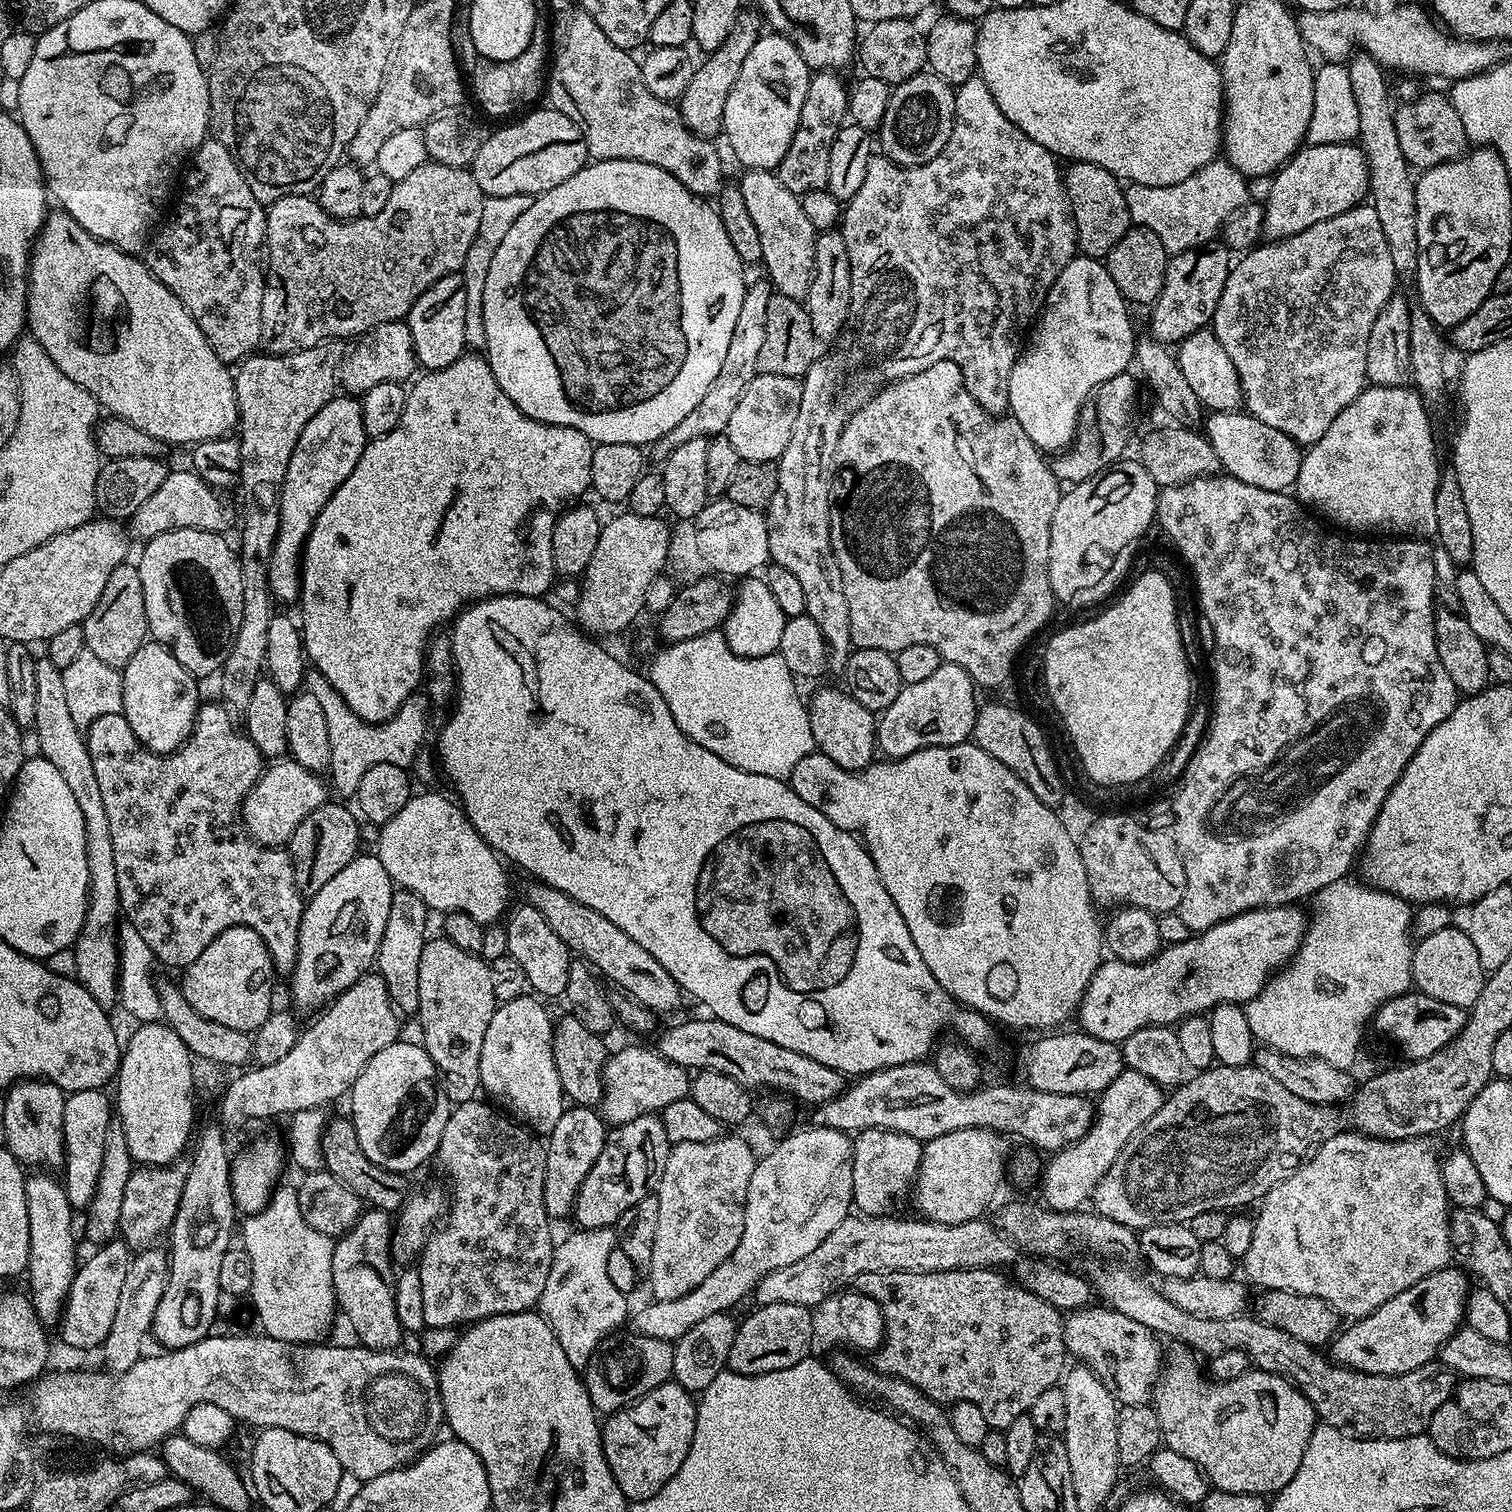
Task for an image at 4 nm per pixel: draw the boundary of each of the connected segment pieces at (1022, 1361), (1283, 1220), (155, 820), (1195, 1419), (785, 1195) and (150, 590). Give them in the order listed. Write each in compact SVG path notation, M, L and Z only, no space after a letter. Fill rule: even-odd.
M963 1268L962 1270L946 1270L945 1272L871 1272L858 1278L859 1287L874 1300L884 1315L886 1329L886 1368L889 1373L896 1374L904 1368L903 1375L910 1378L917 1387L928 1390L931 1384L936 1384L934 1399L943 1406L951 1406L958 1402L974 1402L986 1417L989 1429L1003 1430L1014 1422L1014 1418L1027 1416L1034 1406L1038 1394L1057 1387L1066 1372L1066 1349L1064 1347L1064 1321L1059 1308L1055 1308L1048 1300L1038 1298L1038 1294L1030 1294L1015 1279L1004 1277L1005 1273L991 1268Z
M1355 1130L1339 1132L1334 1138L1330 1138L1300 1165L1297 1172L1278 1182L1266 1193L1263 1200L1259 1201L1260 1213L1254 1216L1254 1239L1250 1241L1250 1250L1242 1257L1242 1272L1244 1268L1245 1274L1249 1276L1247 1279L1253 1285L1256 1283L1257 1289L1282 1290L1322 1298L1331 1308L1335 1308L1341 1317L1359 1318L1370 1315L1374 1310L1378 1310L1378 1306L1382 1306L1382 1302L1390 1302L1394 1294L1402 1294L1402 1290L1410 1290L1414 1282L1445 1267L1453 1259L1448 1225L1450 1201L1440 1173L1442 1160L1439 1155L1436 1157L1436 1142L1432 1138L1378 1140Z
M201 703L196 710L196 723L192 726L192 733L184 741L184 745L174 752L157 754L144 748L134 738L134 730L130 730L130 722L126 722L123 712L114 714L102 714L86 730L88 753L94 762L94 774L98 774L98 790L102 790L102 806L106 806L106 818L110 818L110 842L114 842L114 866L118 874L118 898L123 919L142 934L146 946L150 946L153 957L172 968L183 970L187 968L222 930L230 930L234 926L246 926L254 930L266 942L266 946L272 955L272 963L277 973L291 973L296 965L298 954L298 930L304 913L305 897L300 895L298 886L294 882L294 866L283 847L267 848L264 844L257 844L247 832L244 831L241 821L238 819L246 794L256 785L261 772L266 767L265 757L261 756L258 746L250 742L250 738L232 721L232 716L227 712L229 709L223 703Z
M1172 1346L1169 1352L1167 1349L1166 1359L1163 1361L1160 1370L1160 1379L1156 1381L1156 1386L1152 1390L1152 1399L1150 1401L1152 1407L1155 1408L1158 1414L1160 1434L1163 1443L1170 1450L1174 1450L1174 1454L1182 1454L1182 1458L1190 1458L1190 1462L1197 1464L1204 1471L1204 1477L1207 1478L1209 1485L1217 1492L1254 1494L1255 1496L1263 1496L1265 1498L1281 1492L1290 1482L1290 1478L1294 1478L1294 1474L1298 1474L1298 1466L1302 1466L1302 1454L1306 1454L1306 1446L1310 1442L1310 1434L1316 1429L1318 1423L1314 1406L1302 1395L1299 1388L1287 1376L1275 1376L1272 1372L1249 1370L1246 1374L1242 1374L1233 1380L1213 1380L1205 1375L1202 1371L1202 1364L1199 1364L1199 1362L1201 1363L1197 1353L1193 1352L1190 1348Z
M807 1126L801 1132L793 1131L793 1136L785 1135L780 1145L773 1152L761 1155L754 1166L754 1174L750 1174L750 1186L746 1190L746 1218L742 1238L738 1238L738 1246L734 1246L734 1254L706 1282L702 1282L690 1294L676 1296L674 1299L653 1299L653 1304L645 1308L635 1309L630 1324L635 1331L644 1336L675 1342L686 1335L691 1328L698 1326L702 1318L710 1318L710 1314L728 1312L739 1300L751 1297L756 1291L758 1282L766 1278L774 1270L782 1270L782 1266L790 1266L798 1262L798 1258L806 1258L817 1246L822 1246L831 1232L853 1211L852 1187L852 1142L853 1137L847 1132L839 1132L833 1128Z
M170 530L166 534L158 534L153 540L147 541L143 545L144 553L138 559L140 577L142 578L142 594L146 598L146 618L148 619L148 631L151 639L157 644L169 648L174 658L178 658L180 665L187 672L192 673L197 678L203 678L211 674L219 673L223 668L230 650L234 646L234 638L238 634L238 626L242 622L242 570L240 569L239 555L230 545L224 541L225 537L218 532L207 532L206 530Z

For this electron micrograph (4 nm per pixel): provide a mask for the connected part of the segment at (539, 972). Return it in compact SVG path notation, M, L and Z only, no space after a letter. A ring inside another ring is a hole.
M524 902L521 903L521 908L515 908L513 907L507 913L506 921L508 920L508 922L504 926L508 943L507 955L520 967L520 972L528 979L533 993L539 994L541 997L563 997L570 966L573 962L566 942L562 942L562 938L558 938L558 934L554 934L550 922L546 922L546 918L542 918L539 910L534 910L534 906Z

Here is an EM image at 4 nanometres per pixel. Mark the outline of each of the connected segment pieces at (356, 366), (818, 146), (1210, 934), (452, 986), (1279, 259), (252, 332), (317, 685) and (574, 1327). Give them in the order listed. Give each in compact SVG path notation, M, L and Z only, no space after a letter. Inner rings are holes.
M395 320L379 324L353 344L356 345L343 353L343 359L339 364L338 384L345 393L362 394L370 390L370 386L378 386L378 382L399 384L413 379L412 371L417 371L418 365L407 323Z
M820 70L809 79L806 102L802 102L802 114L798 114L798 126L794 130L794 138L790 138L790 150L786 150L786 158L782 158L774 170L782 186L798 197L828 187L830 150L842 121L848 116L849 89L846 84L844 88L836 76L839 75L835 71Z
M1279 904L1273 908L1255 908L1238 914L1210 930L1185 935L1181 944L1161 947L1159 953L1144 964L1131 964L1108 958L1090 978L1088 989L1078 1009L1079 1027L1103 1040L1123 1042L1134 1030L1142 1030L1151 1024L1175 1025L1185 1016L1211 1013L1219 1004L1245 1005L1253 1000L1269 980L1295 956L1308 929L1309 917L1305 909L1296 904Z
M438 938L425 939L422 950L422 962L418 962L420 982L420 1011L418 1021L424 1031L422 1047L436 1064L437 1073L442 1077L442 1091L453 1105L465 1104L481 1091L479 1078L479 1059L482 1055L482 1042L486 1028L490 1025L492 1013L498 1007L496 984L492 981L490 964L481 959L477 953L467 952L454 942Z
M1361 202L1357 204L1356 207L1346 210L1346 214L1338 214L1334 218L1326 218L1326 222L1318 222L1314 226L1302 230L1302 234L1294 234L1285 240L1261 243L1259 246L1243 253L1237 260L1240 261L1238 261L1237 264L1235 261L1235 263L1231 265L1228 277L1226 278L1226 286L1222 290L1222 298L1218 298L1218 306L1212 315L1212 322L1210 325L1211 331L1215 332L1218 342L1222 346L1222 350L1226 350L1226 354L1230 354L1230 362L1234 362L1234 370L1238 370L1243 407L1251 412L1254 418L1266 422L1266 426L1274 426L1274 430L1282 430L1301 446L1310 446L1314 442L1318 442L1318 438L1322 438L1322 434L1326 434L1326 430L1330 430L1330 422L1334 422L1334 418L1338 418L1338 414L1342 414L1342 410L1346 410L1346 406L1350 406L1350 402L1354 402L1354 398L1358 398L1358 394L1364 391L1368 378L1366 374L1366 342L1370 342L1370 326L1374 326L1374 318L1378 318L1378 314L1383 310L1386 306L1386 302L1397 289L1395 286L1398 286L1393 259L1390 258L1389 247L1386 244L1385 235L1382 234L1381 223L1378 222L1378 215L1376 215L1373 210L1371 203Z
M206 138L194 149L190 163L182 176L184 189L180 201L168 221L159 225L158 231L149 239L142 259L148 269L186 306L186 310L198 322L198 330L210 342L214 354L225 362L240 362L253 355L264 332L264 276L263 267L256 265L265 247L264 217L265 205L259 204L246 186L246 178L236 165L236 157L222 142Z
M309 669L305 673L305 691L314 695L322 714L325 715L326 731L329 732L331 762L329 771L332 772L332 782L339 797L350 798L355 795L363 774L376 766L379 762L402 766L409 769L421 751L420 744L424 740L428 728L428 708L430 702L425 695L413 694L399 707L395 716L380 724L366 723L358 718L345 699L332 686L330 682L316 669Z
M615 1227L575 1231L553 1247L550 1275L546 1278L546 1290L542 1290L538 1311L554 1330L566 1358L570 1358L577 1370L582 1370L601 1342L613 1335L624 1319L624 1323L629 1319L630 1308L628 1312L629 1297L615 1288L606 1270L606 1262L618 1246Z

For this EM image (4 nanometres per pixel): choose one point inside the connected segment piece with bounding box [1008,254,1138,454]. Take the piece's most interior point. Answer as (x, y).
(1083, 335)

